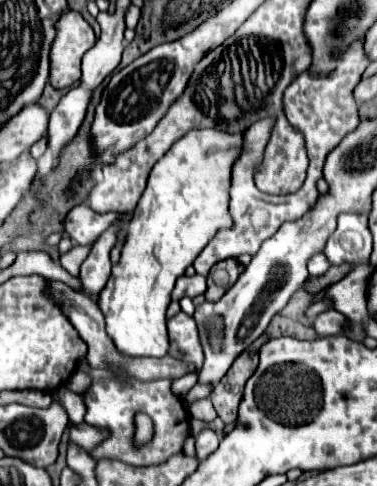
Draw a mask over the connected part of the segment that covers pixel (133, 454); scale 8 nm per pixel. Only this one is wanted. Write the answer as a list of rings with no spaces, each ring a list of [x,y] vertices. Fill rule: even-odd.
[[[121,368],[113,370],[109,378],[93,380],[91,386],[81,394],[87,406],[85,422],[99,430],[107,430],[109,436],[103,442],[99,442],[93,450],[89,450],[89,456],[93,460],[109,458],[133,466],[153,466],[167,462],[175,454],[181,454],[187,436],[191,436],[191,428],[189,428],[191,414],[187,406],[181,404],[181,398],[171,390],[171,384],[173,378],[141,382],[139,378],[127,374]],[[139,412],[145,412],[155,426],[153,438],[145,444],[135,442],[135,414]]]

